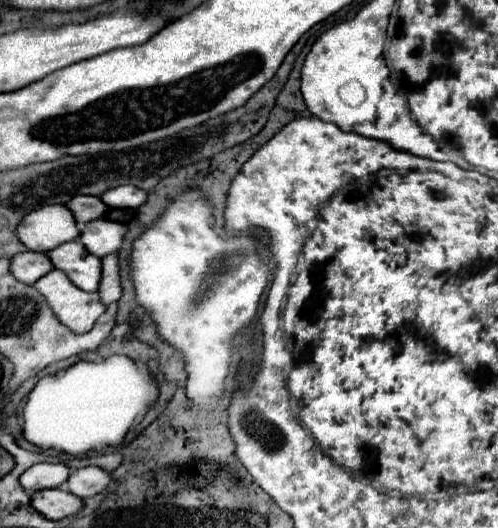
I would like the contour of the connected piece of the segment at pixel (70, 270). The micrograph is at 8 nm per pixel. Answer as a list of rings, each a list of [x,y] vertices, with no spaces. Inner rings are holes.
[[[77,240],[61,244],[59,248],[49,252],[49,258],[55,268],[63,270],[69,280],[85,290],[85,292],[97,292],[101,282],[101,258],[89,254],[83,244]]]

